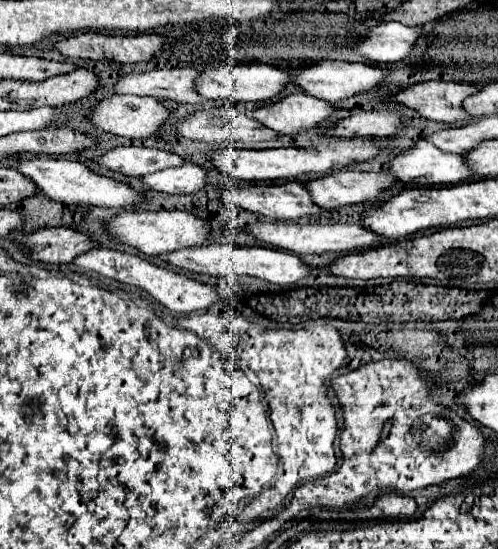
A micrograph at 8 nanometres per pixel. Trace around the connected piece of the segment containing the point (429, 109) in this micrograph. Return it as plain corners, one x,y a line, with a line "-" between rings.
428,80
414,84
402,90
394,102
410,106
420,112
420,116
452,124
456,120
470,120
472,116
464,110
462,102
480,92
478,86
472,84
458,84
458,82
444,82
444,80

